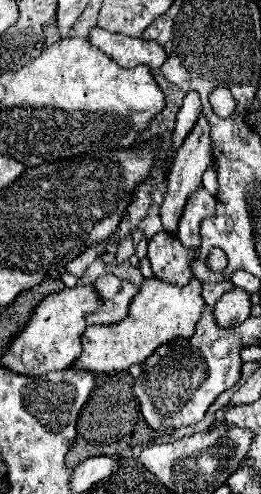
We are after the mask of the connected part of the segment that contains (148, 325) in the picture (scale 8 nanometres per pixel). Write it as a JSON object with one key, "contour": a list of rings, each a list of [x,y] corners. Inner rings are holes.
{"contour":[[[156,278],[144,280],[140,292],[130,302],[128,316],[124,320],[116,324],[94,324],[82,332],[82,354],[74,360],[72,368],[94,374],[122,372],[132,364],[144,362],[160,344],[178,336],[192,336],[192,330],[204,308],[200,292],[202,282],[196,278],[184,288],[160,282]]]}

